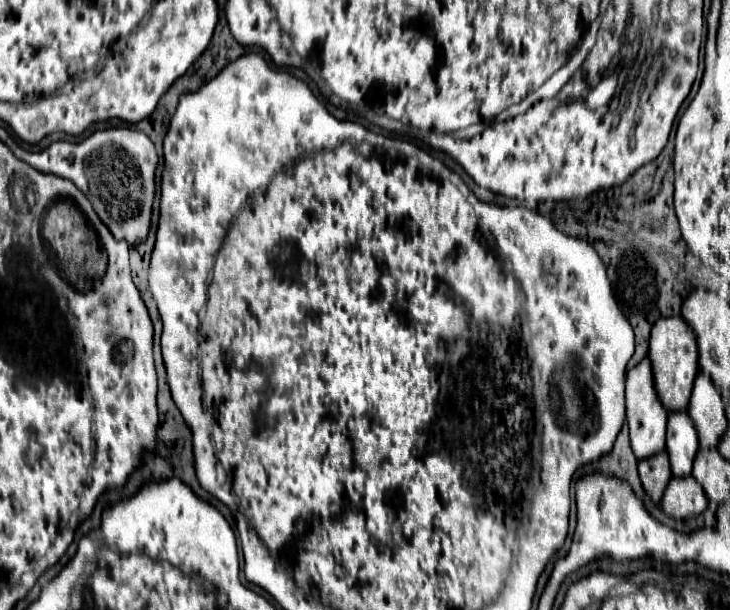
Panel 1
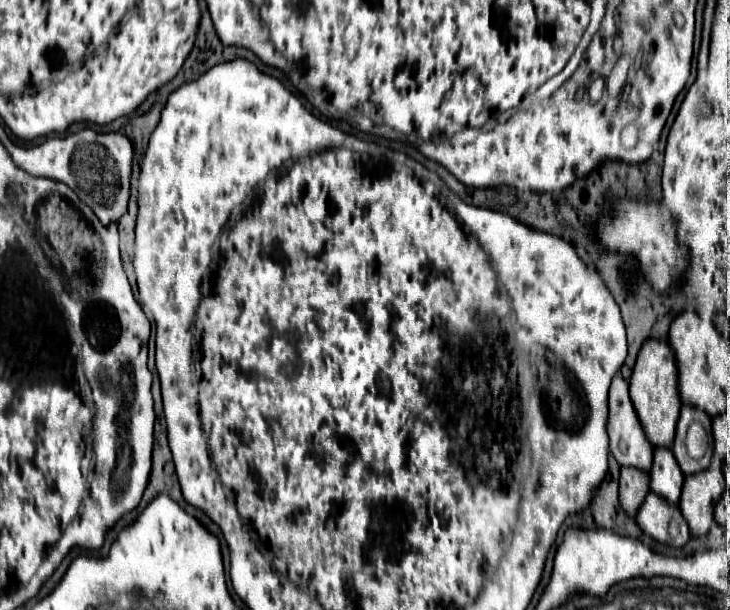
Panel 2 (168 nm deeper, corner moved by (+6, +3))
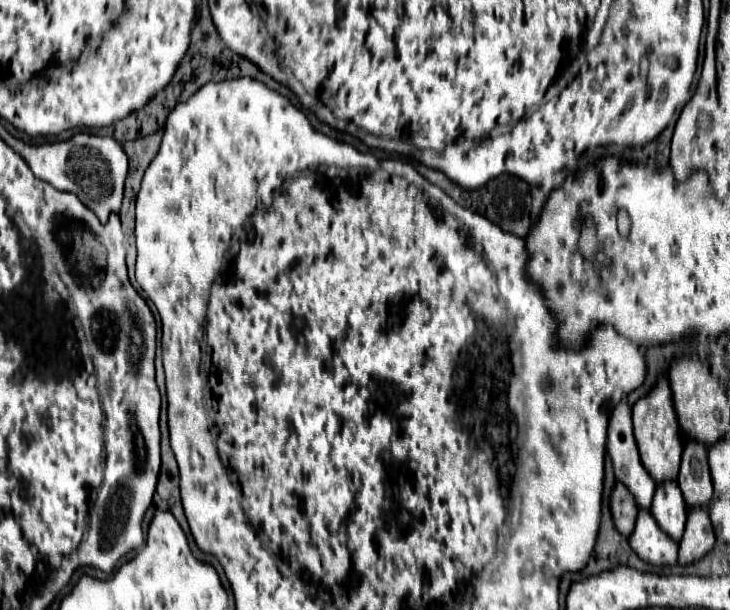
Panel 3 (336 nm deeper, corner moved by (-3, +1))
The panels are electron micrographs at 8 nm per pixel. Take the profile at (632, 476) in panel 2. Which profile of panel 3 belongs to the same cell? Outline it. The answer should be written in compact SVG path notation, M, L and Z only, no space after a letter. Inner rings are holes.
M616 484L612 488L612 494L610 494L612 522L614 522L616 530L626 538L632 534L634 522L636 522L636 516L638 516L638 506L634 506L634 504L636 502L634 502L632 494L622 484Z

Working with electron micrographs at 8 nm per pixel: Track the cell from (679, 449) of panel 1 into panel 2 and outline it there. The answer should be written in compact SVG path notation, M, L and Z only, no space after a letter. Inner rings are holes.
M659 446L651 466L651 492L665 496L669 502L677 502L681 496L685 474L681 472L671 448Z

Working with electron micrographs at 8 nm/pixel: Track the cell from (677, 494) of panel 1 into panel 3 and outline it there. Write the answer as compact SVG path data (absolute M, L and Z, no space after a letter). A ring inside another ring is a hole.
M640 510L636 528L628 538L638 558L652 566L674 566L678 562L678 544L660 530L648 510Z

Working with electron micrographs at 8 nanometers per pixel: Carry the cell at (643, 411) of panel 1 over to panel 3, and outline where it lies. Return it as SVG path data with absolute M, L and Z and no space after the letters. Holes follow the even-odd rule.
M620 402L614 408L614 414L610 418L610 426L608 426L608 454L612 458L616 482L622 482L630 490L630 494L634 494L634 500L636 500L640 510L650 510L656 484L654 484L654 480L650 478L650 474L646 472L646 468L640 462L636 440L634 440L634 434L632 434L632 410L630 410L630 406L626 402Z

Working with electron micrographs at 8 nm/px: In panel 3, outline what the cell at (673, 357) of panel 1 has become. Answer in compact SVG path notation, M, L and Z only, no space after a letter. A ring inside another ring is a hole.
M660 378L656 388L646 396L640 398L632 408L632 422L634 422L634 440L638 442L638 454L642 464L646 464L648 474L654 478L656 484L674 480L678 476L680 454L684 448L680 426L676 420L676 412L672 406L672 392L666 378Z

